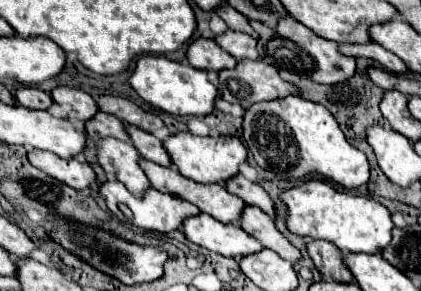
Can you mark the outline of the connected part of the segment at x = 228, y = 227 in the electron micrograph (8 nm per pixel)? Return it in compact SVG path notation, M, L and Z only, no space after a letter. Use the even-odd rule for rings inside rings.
M204 213L186 217L182 221L182 227L184 235L192 243L220 253L224 257L232 257L236 261L240 261L240 257L244 257L246 253L256 253L258 249L262 249L262 245L238 225L220 223Z

